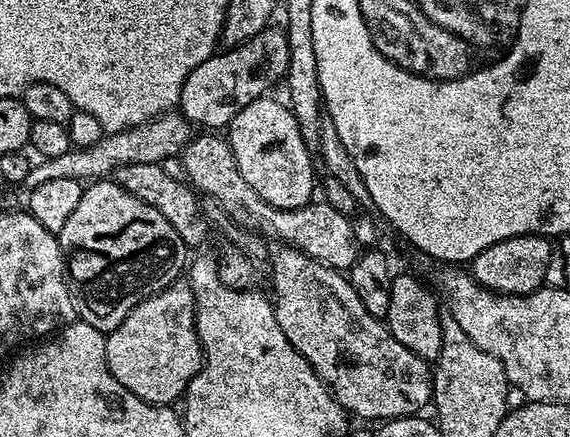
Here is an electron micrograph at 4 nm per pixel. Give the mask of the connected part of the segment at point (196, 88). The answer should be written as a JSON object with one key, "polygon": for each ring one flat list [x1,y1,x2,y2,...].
{"polygon":[[267,27,234,48,215,52,208,61,191,68,181,89,179,112,193,125,210,131,227,128,236,113,251,101,265,96,274,83,285,78,290,63,287,35,283,28]]}

